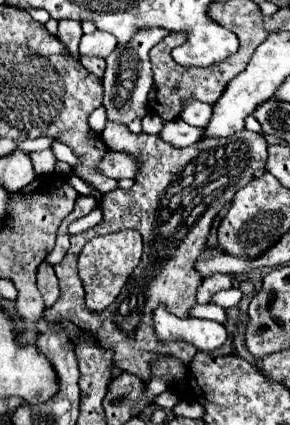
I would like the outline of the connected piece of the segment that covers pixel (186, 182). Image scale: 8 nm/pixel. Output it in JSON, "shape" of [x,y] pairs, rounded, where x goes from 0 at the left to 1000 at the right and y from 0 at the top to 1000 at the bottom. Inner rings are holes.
{"shape":[[[366,292],[366,311],[352,311],[352,334],[366,334],[366,348],[386,358],[428,358],[441,367],[462,367],[476,376],[476,409],[469,409],[462,438],[448,447],[400,442],[393,452],[379,452],[379,461],[352,466],[352,475],[345,475],[352,522],[345,527],[331,527],[324,536],[310,536],[297,546],[241,555],[241,584],[234,584],[221,612],[207,621],[193,621],[193,631],[186,631],[200,664],[207,664],[207,701],[176,725],[159,727],[155,753],[162,760],[197,760],[214,748],[241,753],[269,772],[310,781],[352,819],[393,824],[386,852],[400,866],[476,885],[490,899],[517,899],[524,856],[545,838],[614,842],[648,866],[676,833],[676,819],[641,805],[559,805],[531,781],[524,739],[531,739],[538,720],[566,715],[579,725],[579,734],[593,734],[600,744],[621,744],[621,748],[648,744],[655,720],[676,715],[676,678],[697,664],[697,654],[669,635],[669,616],[710,579],[710,560],[724,551],[731,518],[759,499],[759,489],[800,471],[807,452],[841,442],[883,414],[890,400],[910,400],[924,339],[897,315],[834,306],[786,325],[710,325],[710,329],[690,329],[662,344],[614,353],[614,348],[586,348],[586,339],[559,339],[559,329],[545,329],[545,320],[531,320],[531,315],[497,315],[497,311],[455,315],[421,292]],[[441,536],[476,541],[490,551],[490,565],[497,565],[490,607],[483,607],[476,626],[462,631],[462,640],[448,645],[434,673],[407,692],[407,711],[386,711],[366,725],[366,734],[345,734],[345,739],[317,734],[290,715],[290,682],[283,682],[269,635],[262,635],[276,588],[290,584],[290,574],[303,565],[317,565],[331,555],[359,555],[359,551],[386,551],[386,546],[414,546],[414,541],[441,541]]]}

